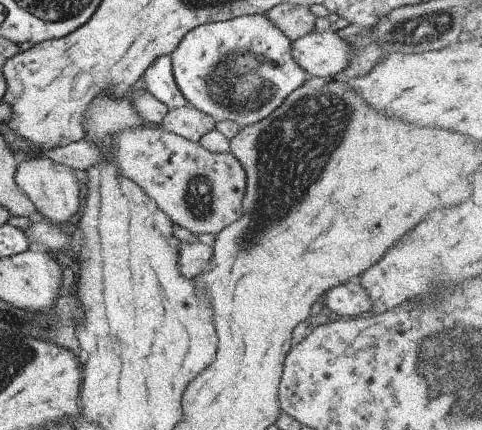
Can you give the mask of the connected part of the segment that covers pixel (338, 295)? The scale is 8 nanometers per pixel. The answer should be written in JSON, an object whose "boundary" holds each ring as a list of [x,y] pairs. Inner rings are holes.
{"boundary":[[[359,281],[345,282],[331,288],[324,294],[325,310],[335,316],[359,317],[371,314],[372,300]]]}

